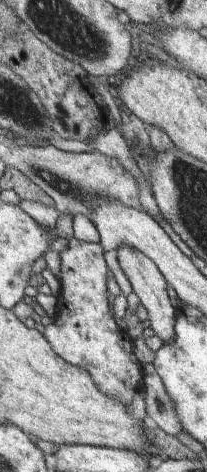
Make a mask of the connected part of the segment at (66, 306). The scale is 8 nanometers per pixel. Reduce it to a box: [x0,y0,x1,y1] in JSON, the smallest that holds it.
[43,237,143,404]

